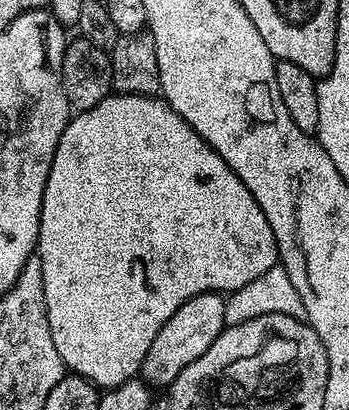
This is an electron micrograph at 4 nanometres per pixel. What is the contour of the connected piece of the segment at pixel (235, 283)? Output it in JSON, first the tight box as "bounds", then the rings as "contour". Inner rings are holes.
{"bounds":[38,93,279,391],"contour":[[[111,93],[110,97],[100,100],[100,104],[75,113],[67,122],[60,136],[60,144],[56,144],[56,156],[52,156],[52,168],[48,172],[44,188],[38,242],[46,242],[46,258],[92,258],[92,306],[88,306],[88,344],[56,344],[56,352],[60,352],[62,365],[69,373],[79,374],[103,391],[113,390],[129,378],[139,377],[142,361],[144,356],[148,356],[148,348],[152,348],[152,340],[156,340],[156,332],[160,332],[160,328],[164,328],[164,324],[172,320],[172,312],[176,312],[180,304],[192,300],[192,296],[239,290],[244,288],[244,284],[256,280],[256,276],[264,276],[268,268],[279,265],[272,228],[268,228],[268,220],[264,220],[260,204],[256,204],[252,192],[244,188],[236,172],[232,172],[232,168],[224,164],[217,152],[165,100],[158,96],[141,94]]]}

